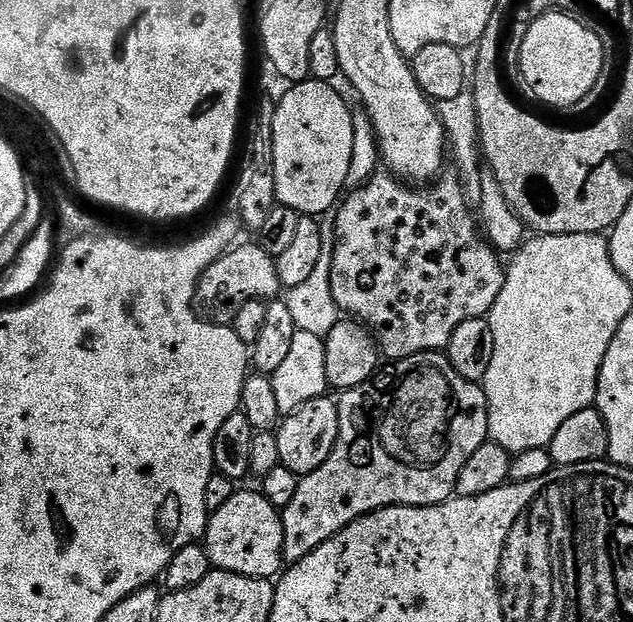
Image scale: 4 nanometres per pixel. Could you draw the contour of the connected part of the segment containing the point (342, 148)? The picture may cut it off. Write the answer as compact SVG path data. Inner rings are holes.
M310 77L288 86L283 100L274 104L275 115L270 119L276 200L303 217L322 216L322 211L340 202L347 187L349 161L353 161L355 115L331 87L330 82Z

